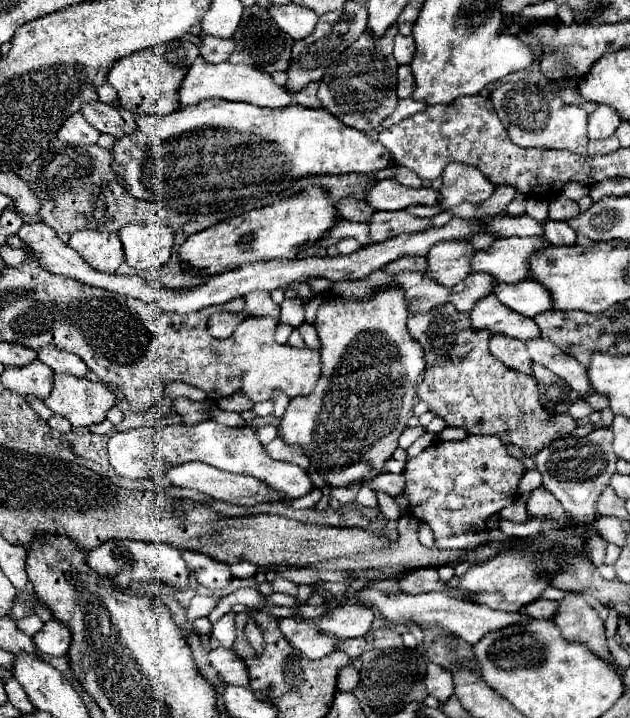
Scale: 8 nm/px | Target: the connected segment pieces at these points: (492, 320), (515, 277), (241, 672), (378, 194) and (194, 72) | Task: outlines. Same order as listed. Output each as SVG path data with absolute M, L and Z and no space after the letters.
M486 296L478 300L468 312L474 330L488 330L492 334L504 334L510 338L518 338L522 342L538 338L538 326L532 318L520 316L518 312L510 312L510 308L498 304L494 296Z
M538 238L494 240L494 244L490 244L486 250L474 252L470 266L472 272L486 272L496 282L516 284L528 278L526 260L530 260L538 248L546 248L546 244L546 240Z
M214 648L208 652L208 664L216 668L216 672L224 678L226 684L234 686L248 686L250 680L246 680L246 666L242 660L238 660L236 652L226 648Z
M394 178L376 182L364 198L374 210L404 210L408 206L440 206L434 188L408 188L398 184Z
M200 56L190 66L186 80L182 82L182 88L178 90L178 96L180 96L178 100L182 102L182 106L192 106L192 104L198 104L198 102L210 100L210 98L248 102L248 104L266 106L266 108L286 108L286 106L294 104L294 98L286 90L286 86L276 84L268 72L262 72L262 70L256 70L256 68L244 66L244 64L230 64L230 62L210 64L206 60L202 60Z

